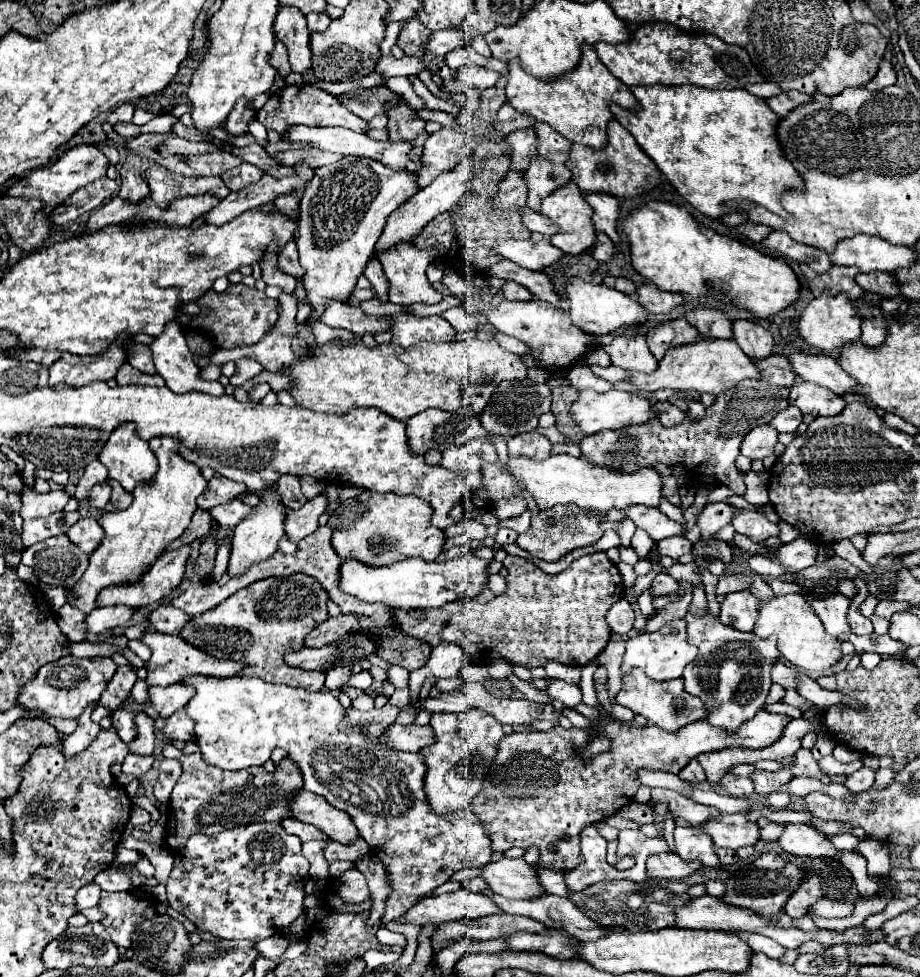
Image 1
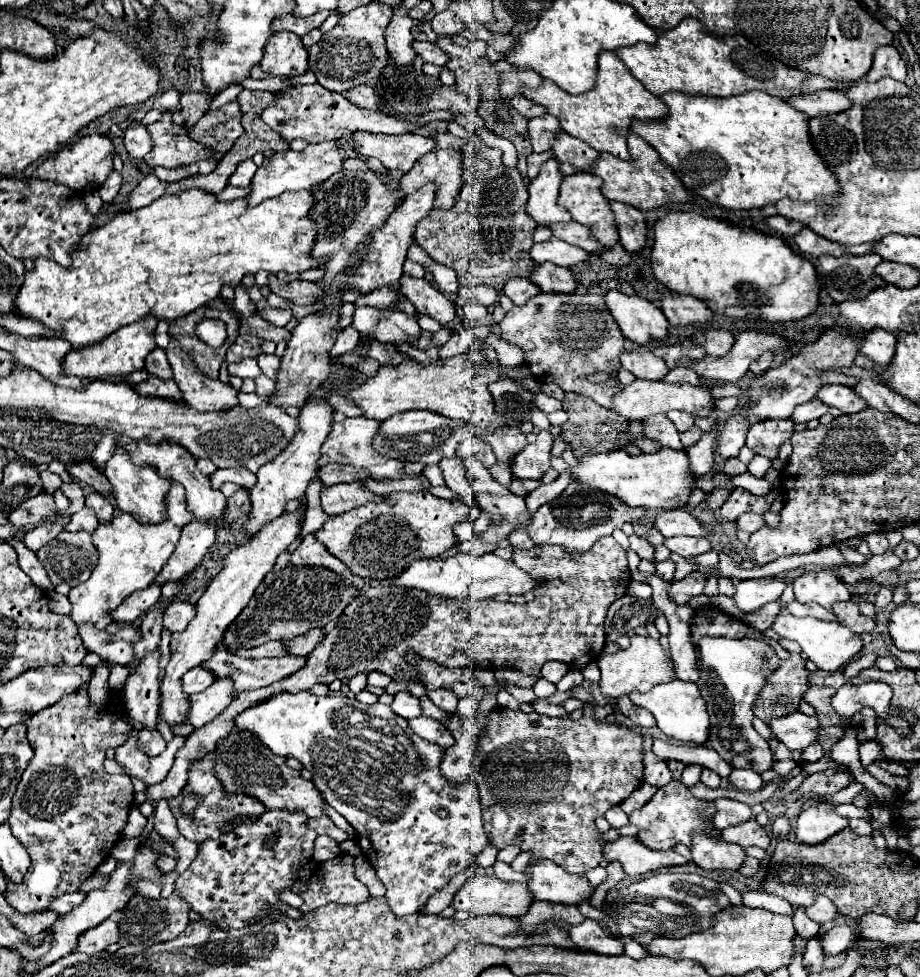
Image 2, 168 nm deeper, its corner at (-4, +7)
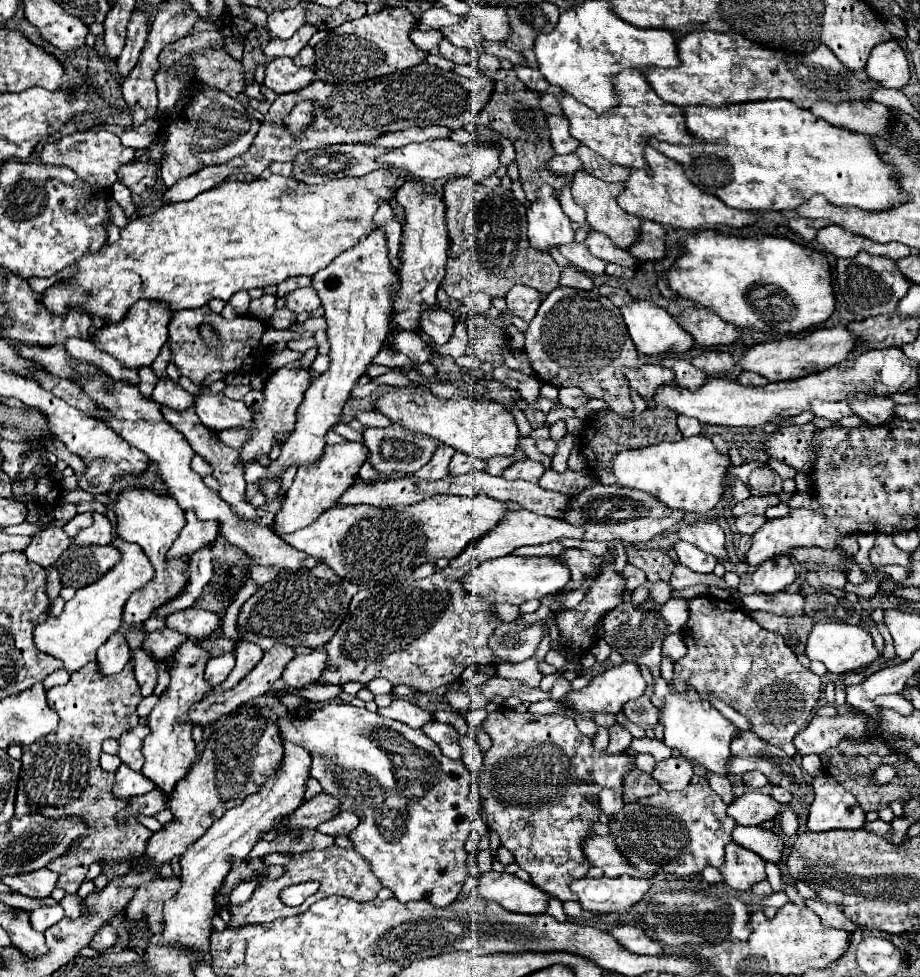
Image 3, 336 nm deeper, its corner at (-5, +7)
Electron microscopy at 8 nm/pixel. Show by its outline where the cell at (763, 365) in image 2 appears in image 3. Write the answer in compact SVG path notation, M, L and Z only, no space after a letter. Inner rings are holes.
M742 372L738 376L738 382L740 384L746 384L746 386L762 386L762 384L768 382L768 378L766 376L760 376L758 372Z

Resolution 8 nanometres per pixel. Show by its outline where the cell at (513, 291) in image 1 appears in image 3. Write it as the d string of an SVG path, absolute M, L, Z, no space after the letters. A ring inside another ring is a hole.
M514 286L506 294L506 302L508 302L508 310L512 314L530 322L538 310L538 304L542 302L542 294L530 286Z

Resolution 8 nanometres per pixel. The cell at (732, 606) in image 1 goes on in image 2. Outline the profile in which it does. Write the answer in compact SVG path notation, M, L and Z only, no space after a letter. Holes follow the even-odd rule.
M759 578L759 580L741 580L737 584L735 602L743 612L759 610L761 606L779 600L787 588L783 578Z

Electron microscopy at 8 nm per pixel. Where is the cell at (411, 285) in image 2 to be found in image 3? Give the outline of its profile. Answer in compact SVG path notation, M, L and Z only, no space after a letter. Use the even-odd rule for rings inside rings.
M430 306L422 312L420 316L420 326L422 332L426 332L436 346L442 346L450 340L452 330L454 330L454 318L448 310L444 310L442 306Z

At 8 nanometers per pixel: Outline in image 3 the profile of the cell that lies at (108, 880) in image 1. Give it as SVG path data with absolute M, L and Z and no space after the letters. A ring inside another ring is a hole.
M66 894L60 904L64 906L64 912L68 918L78 918L78 914L82 912L80 910L80 904L82 904L82 898L78 894Z

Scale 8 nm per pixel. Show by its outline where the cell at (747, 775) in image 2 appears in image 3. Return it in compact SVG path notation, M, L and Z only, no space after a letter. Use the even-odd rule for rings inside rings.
M746 772L746 774L742 774L742 780L748 788L756 788L756 790L768 784L768 780L766 780L766 776L762 776L762 772Z

